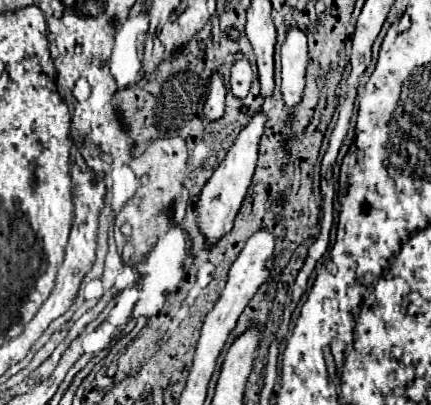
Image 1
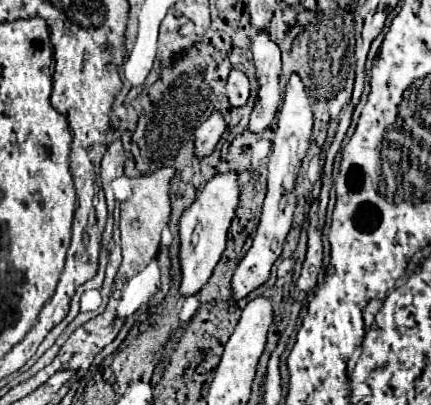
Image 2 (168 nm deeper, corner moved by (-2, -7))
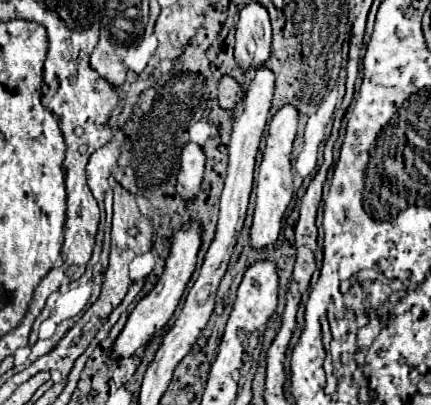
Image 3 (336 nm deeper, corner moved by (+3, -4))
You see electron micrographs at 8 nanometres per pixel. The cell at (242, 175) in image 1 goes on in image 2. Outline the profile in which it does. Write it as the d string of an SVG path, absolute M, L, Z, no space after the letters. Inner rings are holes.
M225 173L215 175L205 183L201 189L201 195L193 201L193 205L181 215L179 221L179 265L181 265L181 285L179 293L183 297L191 297L199 293L199 289L209 281L215 265L219 263L225 243L227 243L227 229L231 225L231 219L235 217L237 209L237 175Z

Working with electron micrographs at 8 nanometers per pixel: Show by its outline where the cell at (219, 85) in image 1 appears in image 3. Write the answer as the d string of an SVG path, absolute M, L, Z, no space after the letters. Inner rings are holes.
M188 142L182 152L182 168L176 184L176 190L184 200L192 200L198 194L204 176L204 164L204 148L200 144Z

